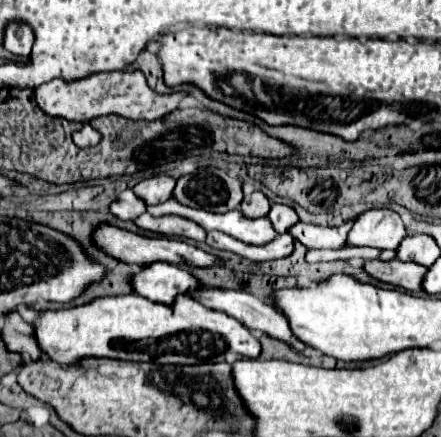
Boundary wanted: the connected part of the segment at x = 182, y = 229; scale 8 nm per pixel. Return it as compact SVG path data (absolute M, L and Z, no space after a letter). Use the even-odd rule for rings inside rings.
M142 213L134 223L144 231L152 231L152 233L160 233L160 235L186 237L192 241L206 239L206 231L202 227L198 227L194 221L188 221L182 217L152 217L148 213Z

